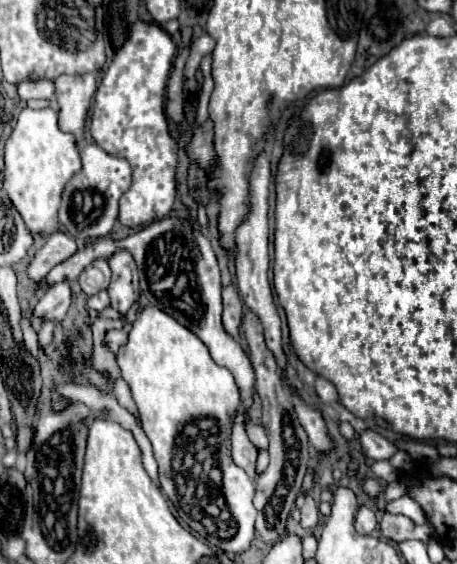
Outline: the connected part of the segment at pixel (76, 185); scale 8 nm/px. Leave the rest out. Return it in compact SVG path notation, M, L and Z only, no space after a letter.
M98 144L82 146L82 168L70 178L62 192L58 222L72 238L100 238L108 236L118 218L118 200L130 188L132 168L126 158L108 154Z

